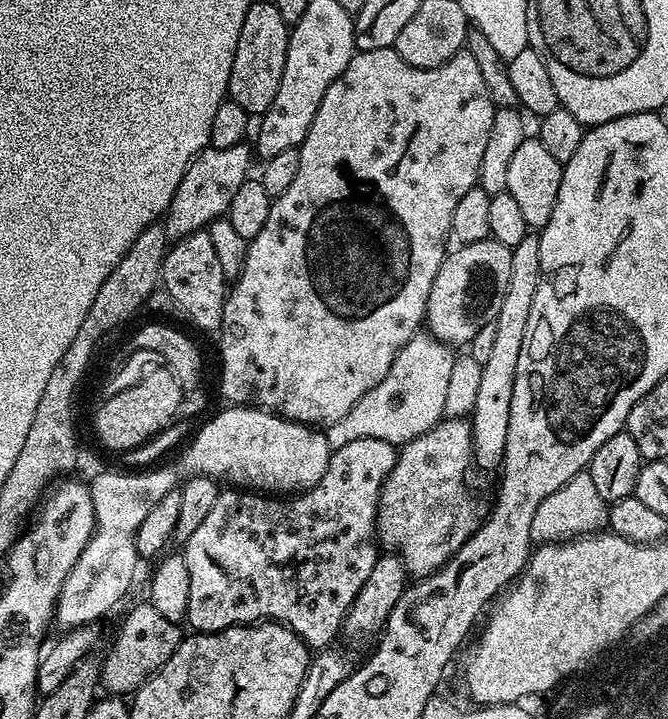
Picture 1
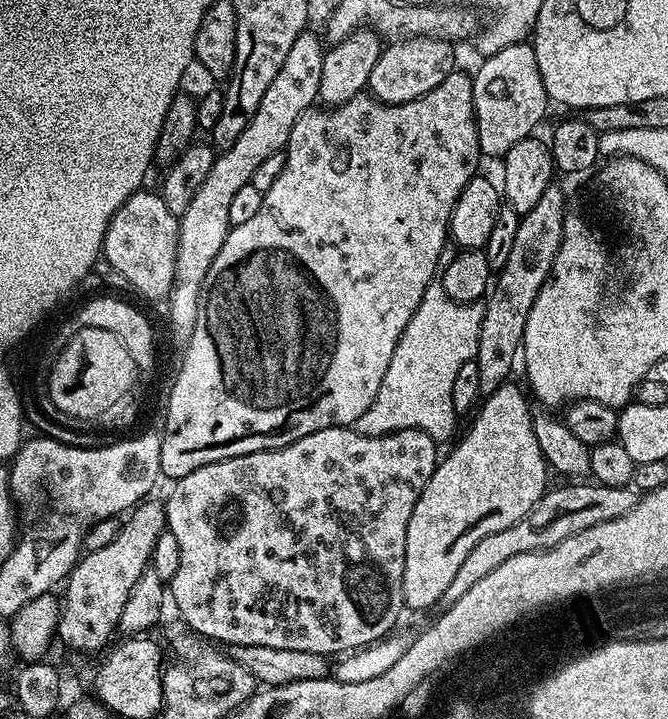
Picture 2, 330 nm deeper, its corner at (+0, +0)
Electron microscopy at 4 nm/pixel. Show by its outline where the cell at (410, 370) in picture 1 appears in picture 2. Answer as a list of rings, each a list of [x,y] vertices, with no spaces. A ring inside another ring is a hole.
[[[439,282],[432,283],[422,294],[422,302],[418,302],[418,310],[414,310],[402,338],[398,338],[398,346],[394,346],[394,358],[386,366],[386,375],[382,386],[378,386],[378,394],[374,394],[374,402],[370,402],[370,410],[356,420],[356,432],[385,436],[402,430],[422,430],[437,445],[447,445],[457,435],[458,420],[450,390],[460,367],[476,359],[483,313],[484,300],[459,304]]]

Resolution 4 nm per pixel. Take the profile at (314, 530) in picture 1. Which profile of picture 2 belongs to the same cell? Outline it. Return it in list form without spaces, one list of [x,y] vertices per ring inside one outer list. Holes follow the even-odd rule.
[[[355,427],[347,428],[327,428],[318,430],[314,434],[306,434],[306,438],[298,438],[298,442],[288,444],[284,448],[271,448],[268,452],[255,452],[254,454],[242,454],[238,458],[226,458],[222,462],[210,462],[190,474],[186,474],[180,480],[171,485],[172,493],[164,504],[164,515],[166,517],[167,531],[178,538],[178,547],[182,553],[182,563],[178,565],[178,574],[170,582],[170,600],[176,603],[176,608],[180,611],[180,616],[185,625],[197,637],[207,638],[212,642],[219,642],[224,646],[237,644],[238,646],[274,646],[274,650],[310,650],[310,654],[322,654],[329,658],[337,654],[347,654],[357,648],[364,648],[367,644],[373,644],[375,640],[382,640],[393,631],[392,628],[400,620],[400,615],[406,612],[404,595],[402,594],[402,570],[406,566],[406,526],[410,526],[410,514],[414,514],[414,506],[426,486],[430,482],[430,474],[434,474],[438,463],[438,445],[436,441],[430,439],[422,430],[402,430],[401,432],[391,432],[385,436],[363,436],[356,432]]]

